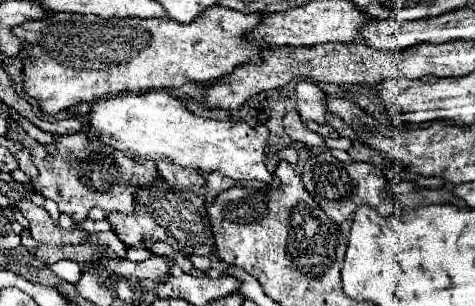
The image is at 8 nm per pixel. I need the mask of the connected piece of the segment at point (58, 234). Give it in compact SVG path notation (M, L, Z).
M31 200L17 202L17 208L25 214L29 220L29 232L37 242L45 244L81 244L87 240L85 230L63 230L59 228L49 212L41 206L35 206Z

